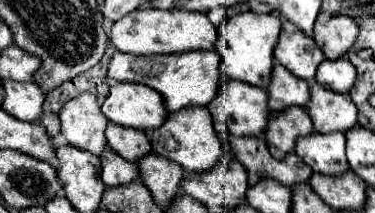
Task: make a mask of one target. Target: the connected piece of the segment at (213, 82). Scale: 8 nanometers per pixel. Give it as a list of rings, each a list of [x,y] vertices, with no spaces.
[[[115,51],[109,65],[107,77],[115,81],[145,83],[159,91],[165,99],[167,111],[177,111],[191,105],[207,105],[219,93],[219,53],[217,51],[191,51],[191,55],[123,55]]]

